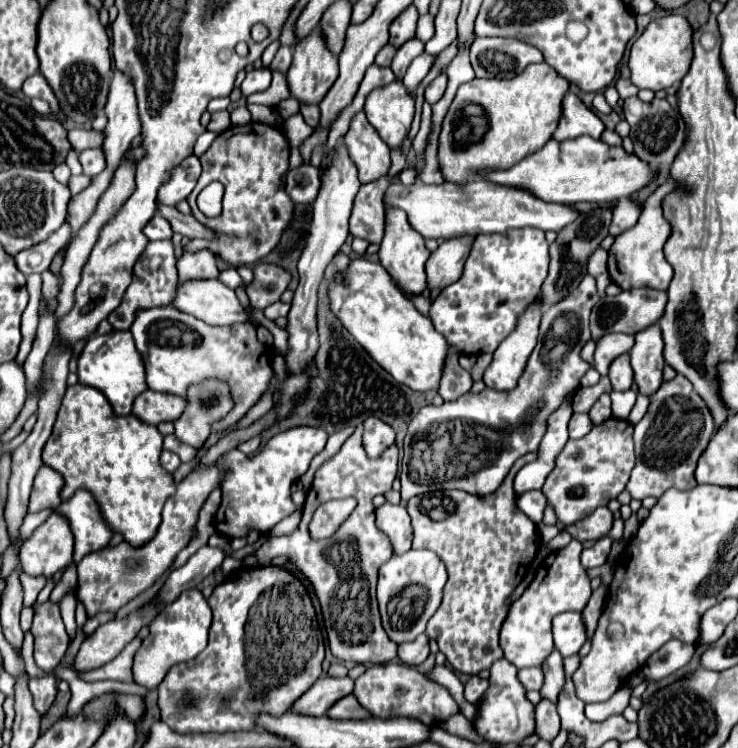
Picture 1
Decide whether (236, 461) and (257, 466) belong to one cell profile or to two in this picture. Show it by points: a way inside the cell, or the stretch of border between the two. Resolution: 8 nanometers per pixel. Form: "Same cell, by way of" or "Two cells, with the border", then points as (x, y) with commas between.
Same cell, by way of (244, 467)

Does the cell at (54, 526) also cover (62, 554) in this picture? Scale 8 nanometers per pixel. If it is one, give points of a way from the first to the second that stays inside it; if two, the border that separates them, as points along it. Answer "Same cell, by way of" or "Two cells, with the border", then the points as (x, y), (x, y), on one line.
Same cell, by way of (61, 540)

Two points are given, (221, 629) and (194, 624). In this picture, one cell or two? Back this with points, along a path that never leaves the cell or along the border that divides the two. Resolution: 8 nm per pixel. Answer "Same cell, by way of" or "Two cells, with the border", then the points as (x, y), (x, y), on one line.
Two cells, with the border (157, 689), (173, 665), (193, 660), (202, 650), (206, 649), (213, 618), (207, 599)

